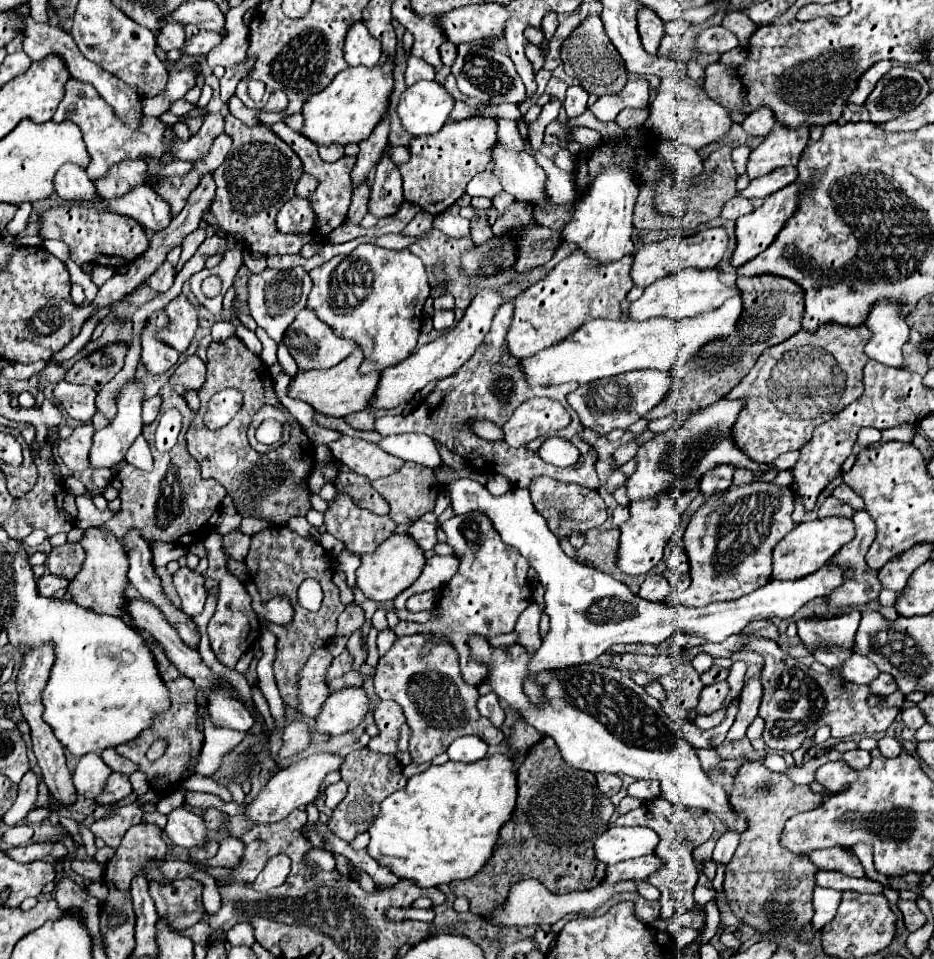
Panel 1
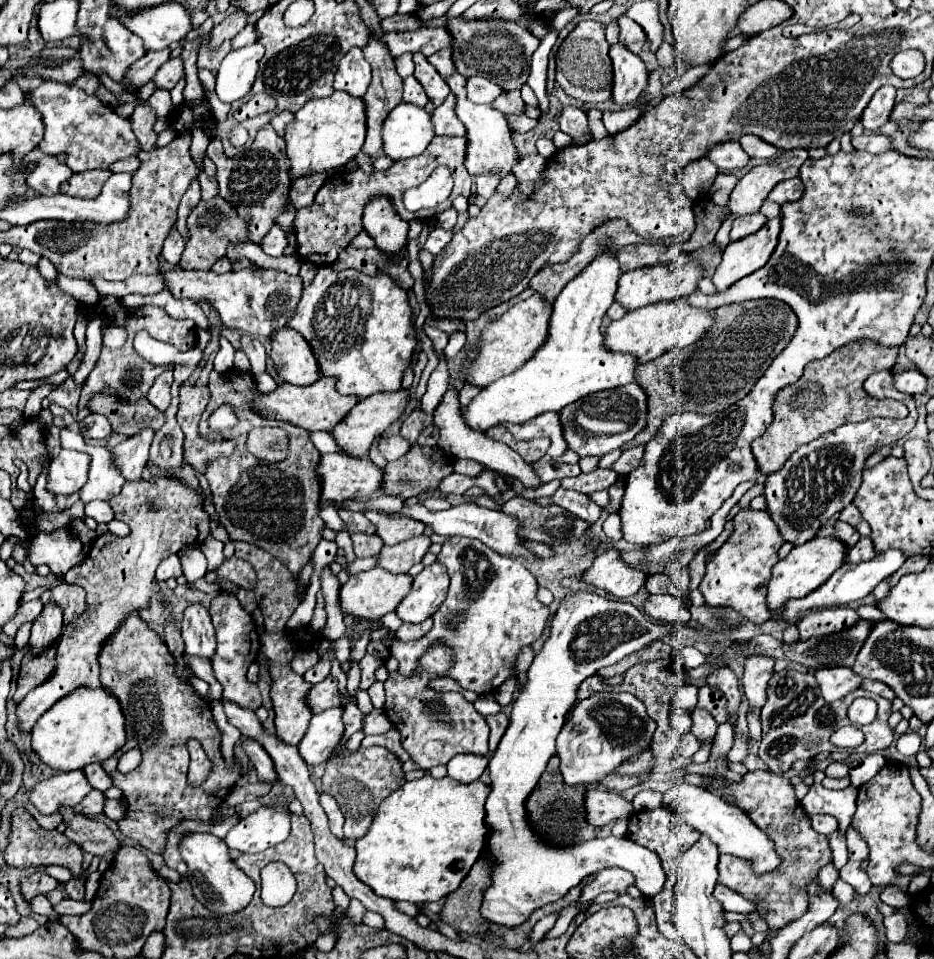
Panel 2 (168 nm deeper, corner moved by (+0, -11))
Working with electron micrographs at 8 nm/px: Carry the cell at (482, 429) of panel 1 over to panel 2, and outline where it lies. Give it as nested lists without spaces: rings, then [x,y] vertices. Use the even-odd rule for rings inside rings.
[[[450,387],[442,399],[442,403],[438,405],[438,409],[434,411],[434,425],[438,427],[440,439],[438,439],[438,447],[444,449],[446,453],[458,457],[458,459],[474,459],[502,475],[510,475],[510,477],[518,477],[526,487],[538,487],[540,479],[534,475],[534,471],[530,469],[530,465],[516,455],[516,451],[512,451],[506,443],[488,439],[486,431],[476,431],[470,429],[468,423],[464,423],[464,417],[460,413],[460,403],[458,403],[458,391],[454,387]]]

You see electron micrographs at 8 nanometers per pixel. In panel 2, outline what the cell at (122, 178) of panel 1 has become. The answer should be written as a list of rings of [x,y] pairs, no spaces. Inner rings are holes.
[[[102,169],[76,173],[62,185],[62,193],[72,195],[72,197],[94,199],[102,191],[102,185],[108,181],[110,175],[112,175],[112,171],[102,171]]]

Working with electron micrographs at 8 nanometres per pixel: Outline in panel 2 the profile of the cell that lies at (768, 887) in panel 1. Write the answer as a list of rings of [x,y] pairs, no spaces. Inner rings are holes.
[[[748,771],[742,775],[742,781],[730,781],[730,779],[716,779],[710,787],[712,793],[720,795],[728,805],[734,805],[748,813],[748,817],[754,823],[760,823],[764,833],[776,843],[776,851],[782,859],[780,869],[756,875],[752,871],[752,863],[734,855],[720,855],[718,881],[726,887],[734,889],[740,895],[746,895],[746,899],[752,899],[756,905],[756,899],[764,899],[768,903],[768,915],[764,915],[764,921],[770,929],[784,927],[792,919],[798,919],[808,909],[808,883],[818,875],[818,871],[832,861],[832,851],[826,835],[820,835],[810,825],[810,815],[802,809],[800,801],[794,795],[794,785],[788,777],[776,775],[772,771]]]

